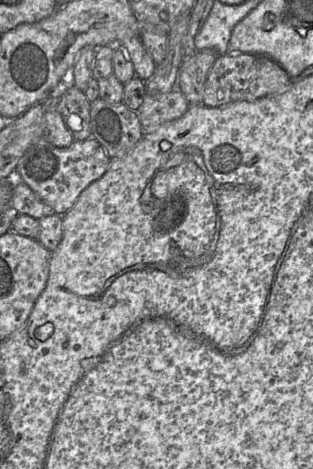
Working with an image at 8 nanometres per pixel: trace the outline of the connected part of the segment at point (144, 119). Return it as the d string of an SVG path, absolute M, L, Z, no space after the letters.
M179 89L165 94L146 93L144 101L137 111L143 135L153 133L162 125L177 120L185 114L189 105Z

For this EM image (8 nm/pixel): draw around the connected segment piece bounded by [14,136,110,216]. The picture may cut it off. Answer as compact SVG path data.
M92 136L85 140L73 140L72 144L65 148L56 147L42 137L31 145L21 157L14 171L14 176L31 188L56 214L63 216L74 205L81 192L103 176L109 164L110 157L103 146Z

